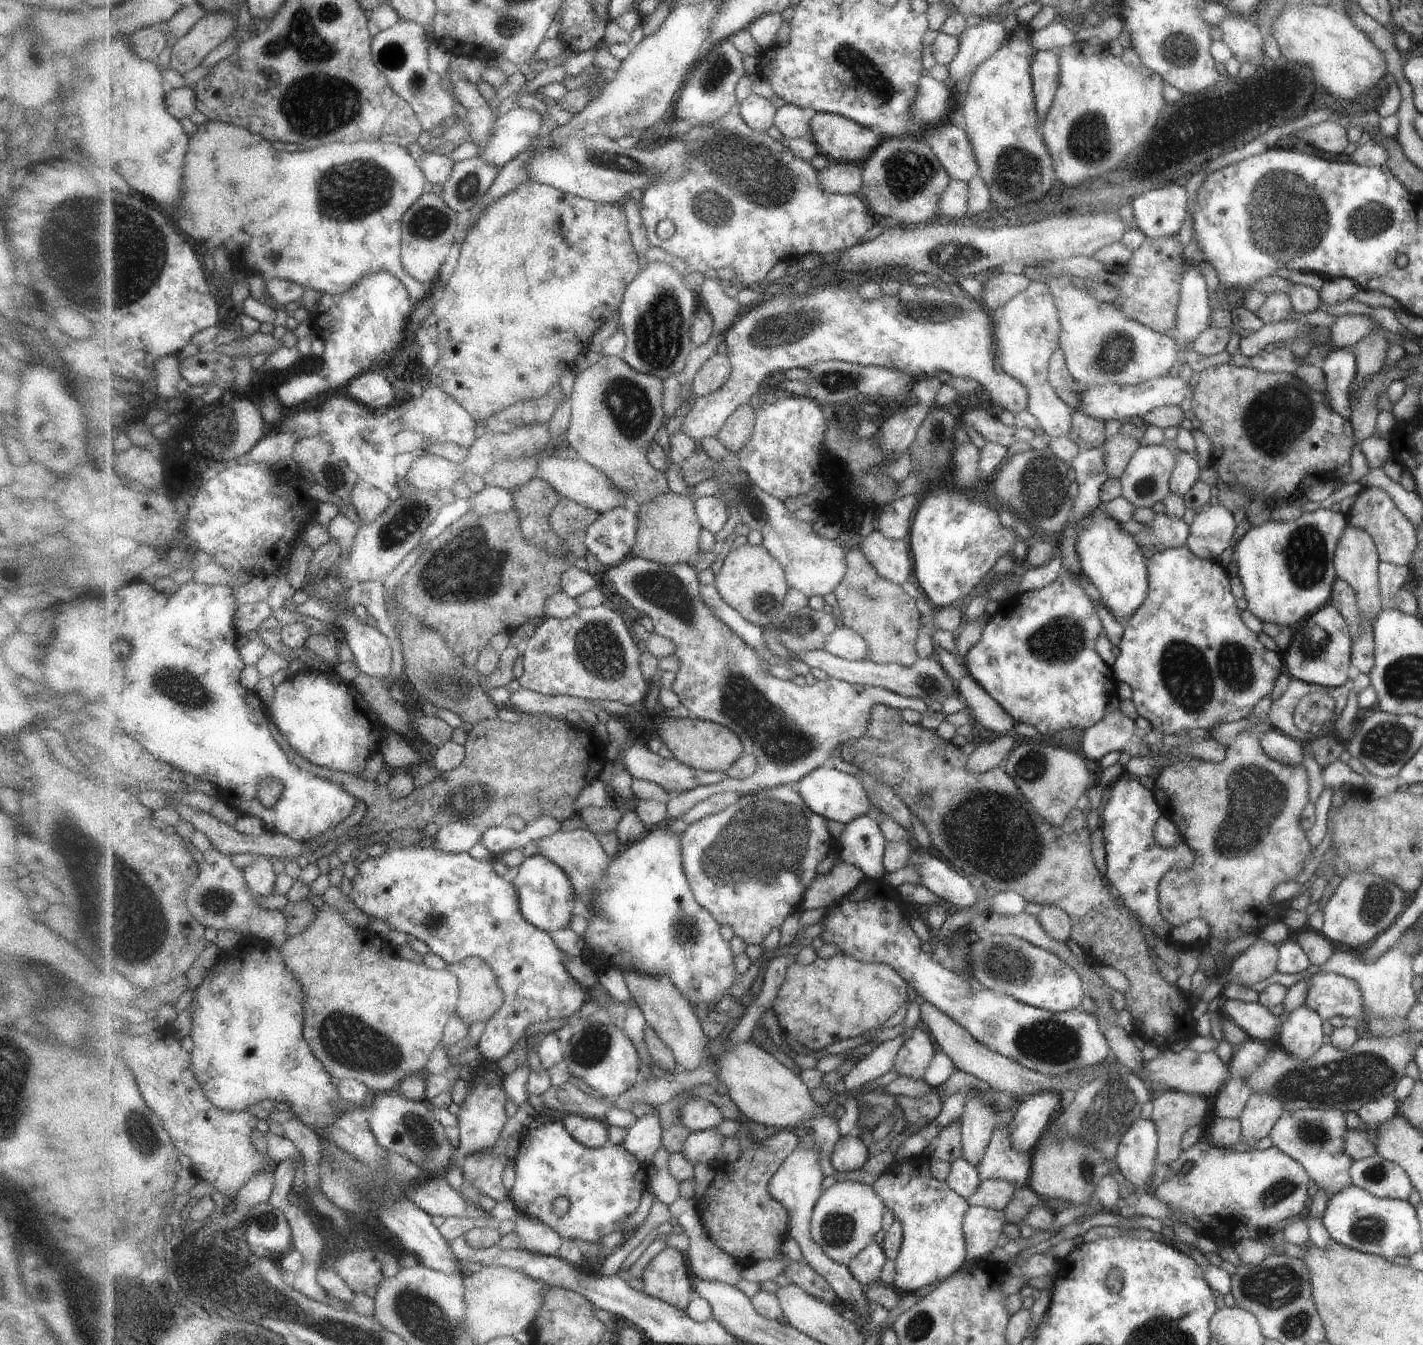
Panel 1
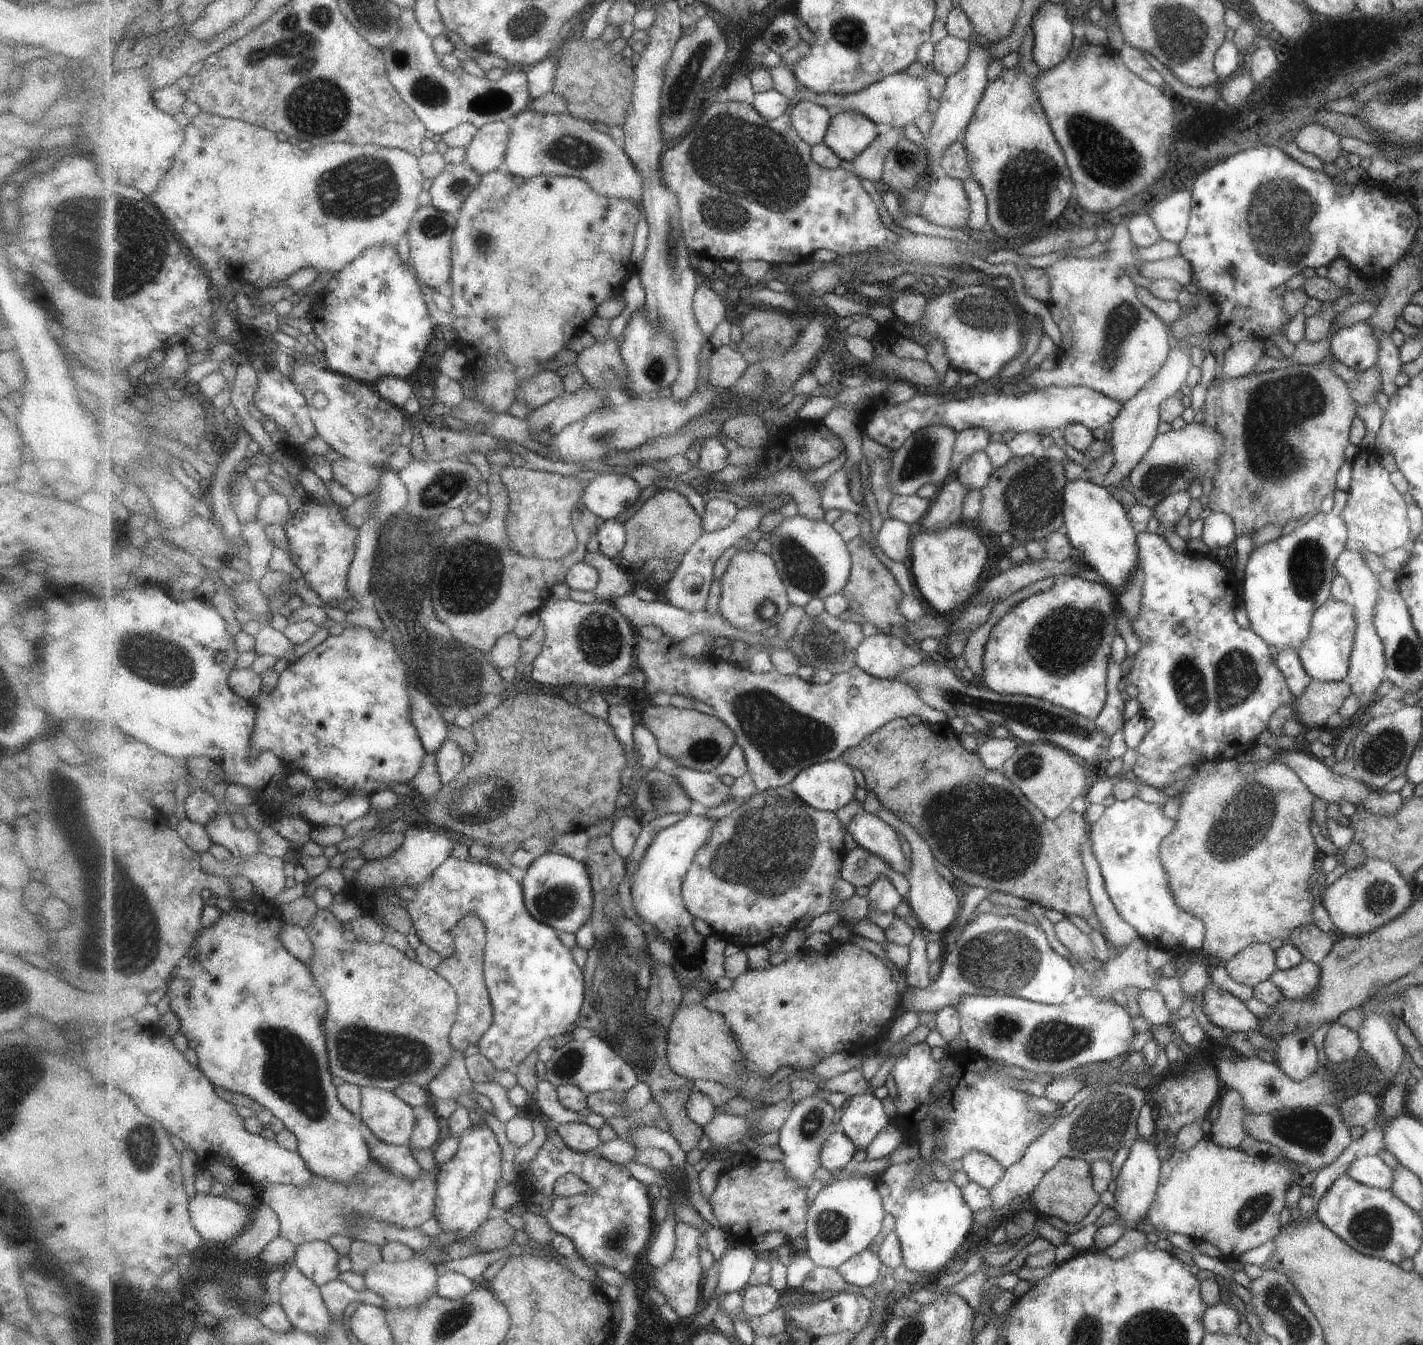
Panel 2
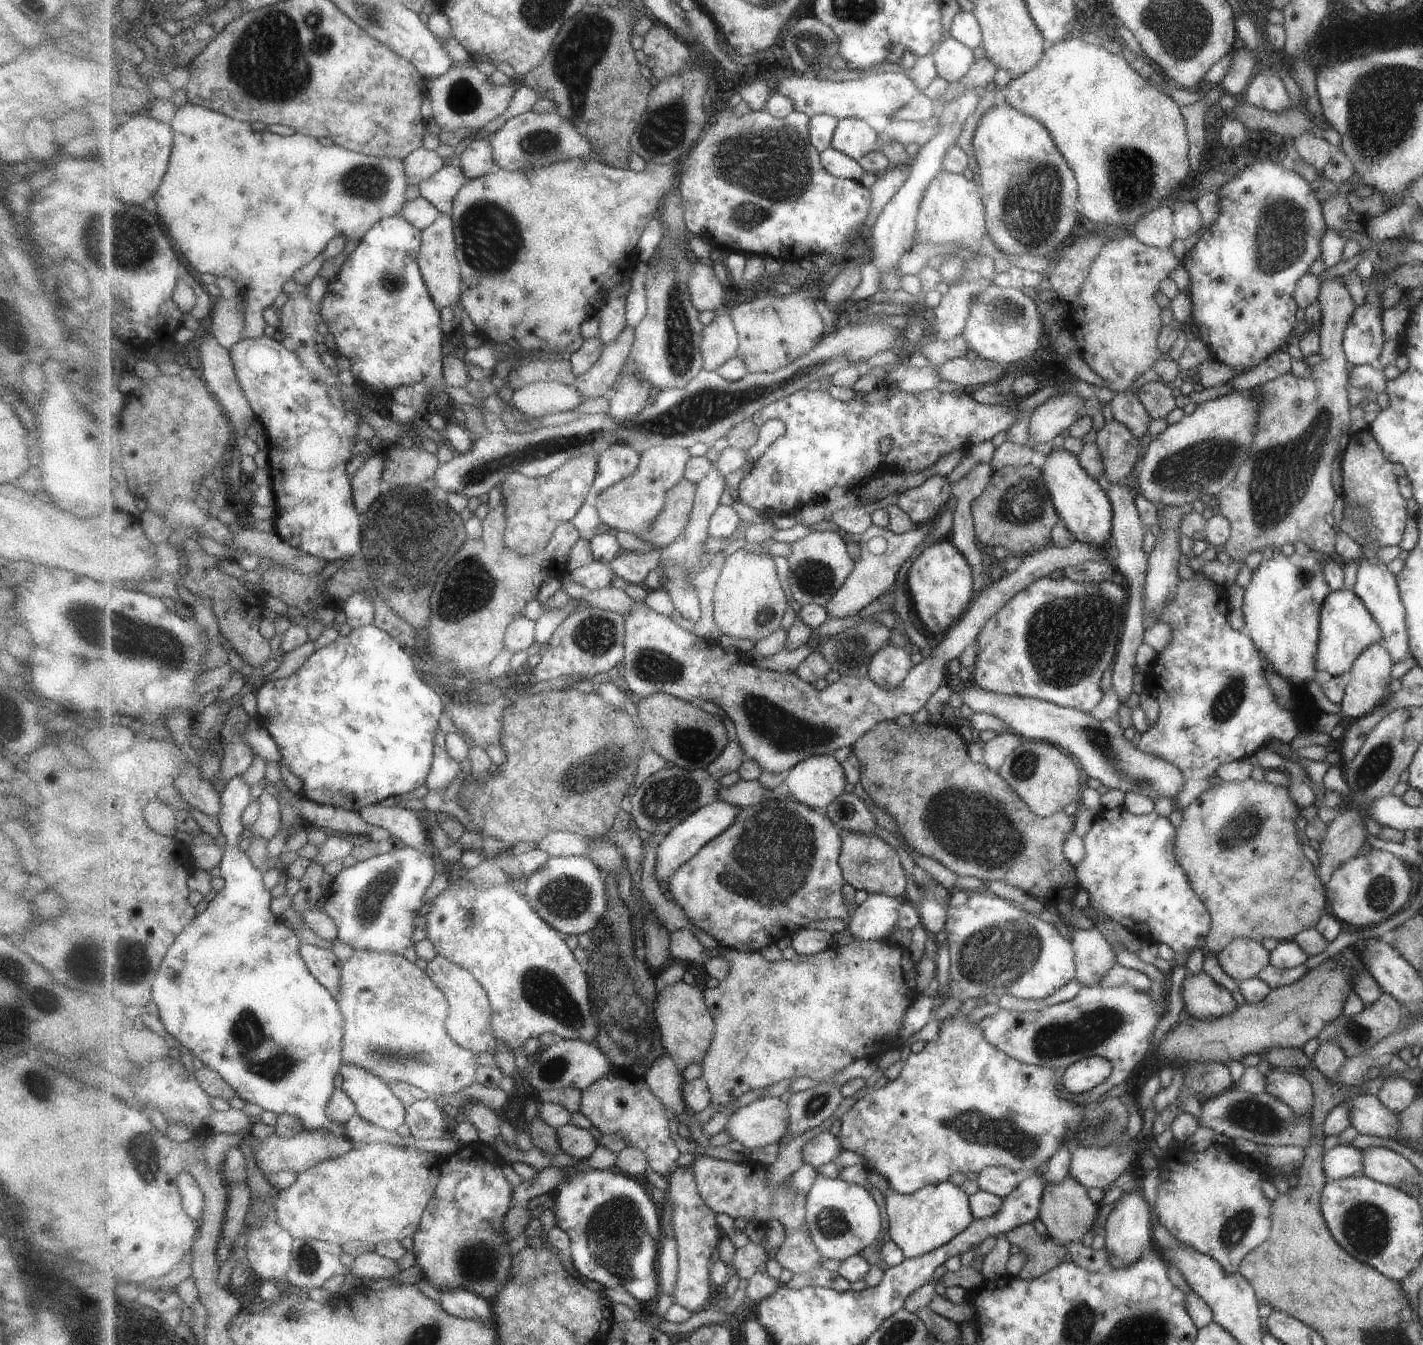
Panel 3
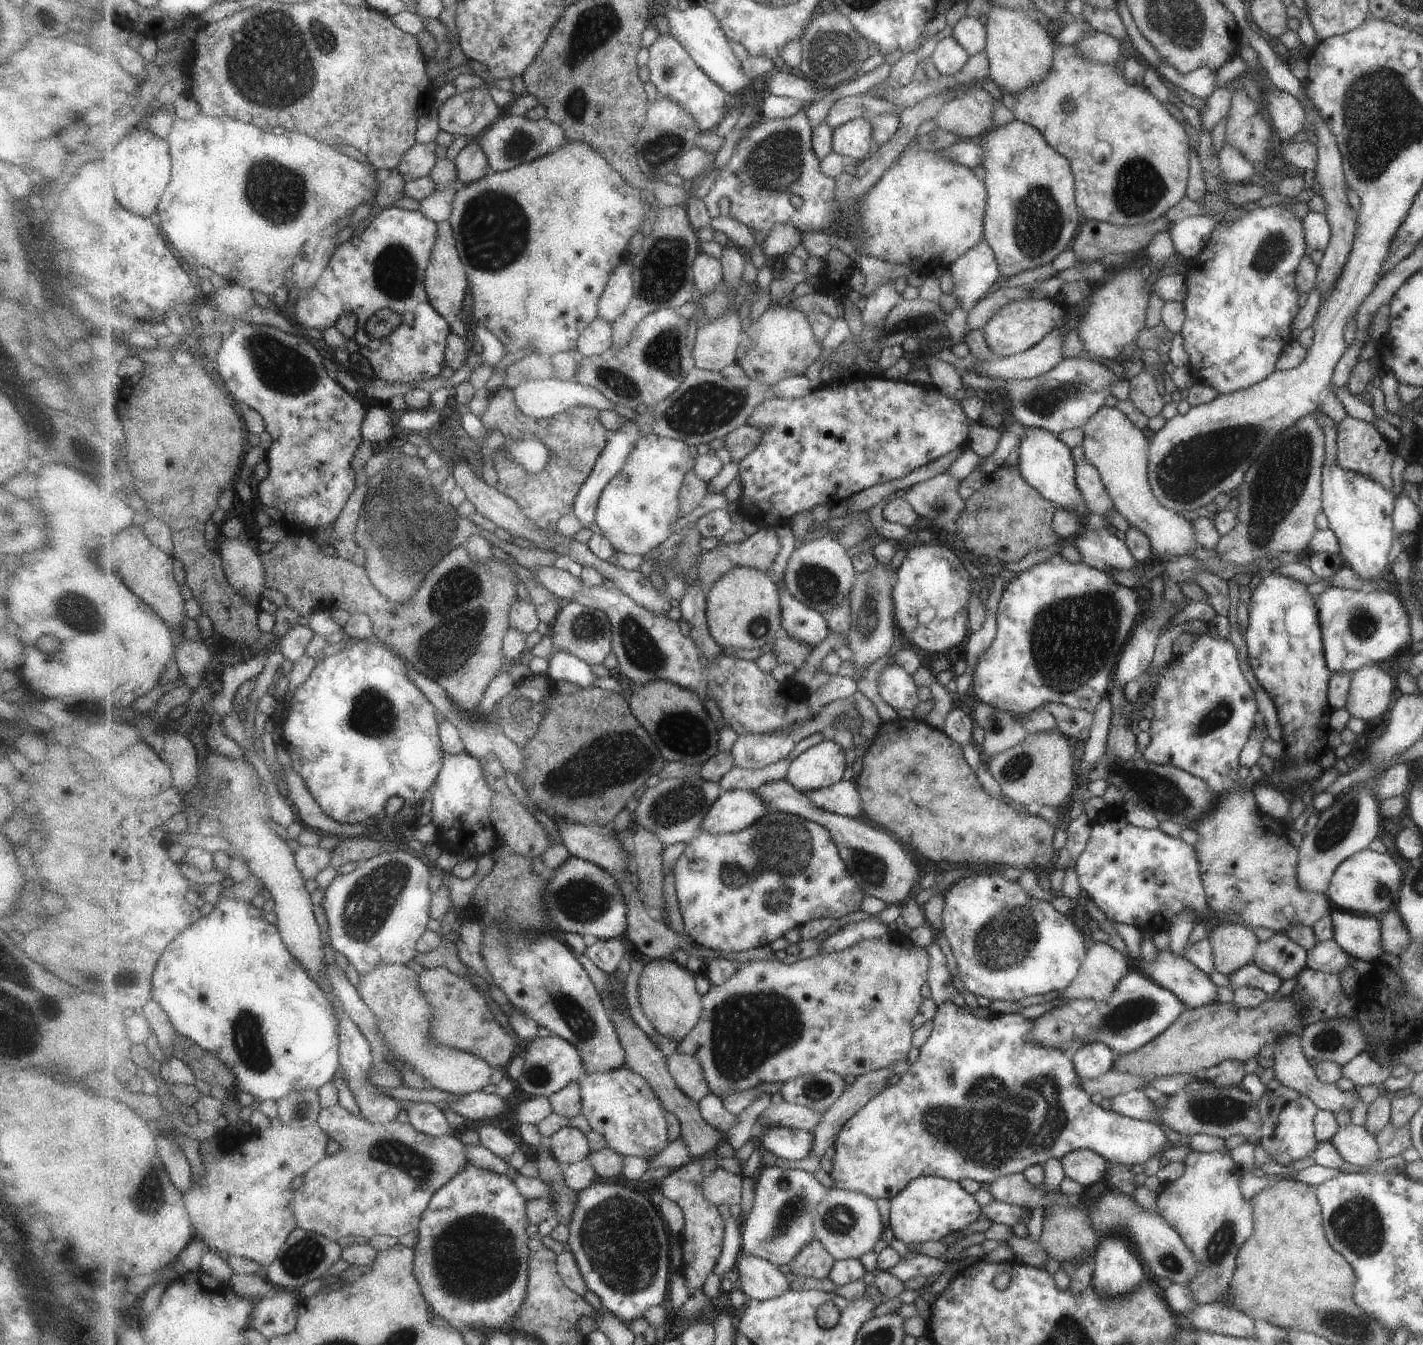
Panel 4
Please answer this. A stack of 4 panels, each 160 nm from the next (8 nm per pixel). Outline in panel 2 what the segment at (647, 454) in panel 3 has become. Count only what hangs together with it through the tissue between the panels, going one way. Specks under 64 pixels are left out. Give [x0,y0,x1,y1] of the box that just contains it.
[582,474,645,520]

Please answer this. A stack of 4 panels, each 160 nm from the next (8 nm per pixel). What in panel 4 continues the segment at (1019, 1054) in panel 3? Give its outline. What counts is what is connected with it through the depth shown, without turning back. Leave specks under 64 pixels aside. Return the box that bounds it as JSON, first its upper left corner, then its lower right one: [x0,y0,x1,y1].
[925,938,1187,1058]

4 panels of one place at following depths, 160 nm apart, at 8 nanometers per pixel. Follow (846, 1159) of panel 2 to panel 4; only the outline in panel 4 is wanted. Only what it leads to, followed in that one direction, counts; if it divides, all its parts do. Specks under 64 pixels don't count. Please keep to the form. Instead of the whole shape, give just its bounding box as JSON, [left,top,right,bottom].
[760,1126,813,1160]

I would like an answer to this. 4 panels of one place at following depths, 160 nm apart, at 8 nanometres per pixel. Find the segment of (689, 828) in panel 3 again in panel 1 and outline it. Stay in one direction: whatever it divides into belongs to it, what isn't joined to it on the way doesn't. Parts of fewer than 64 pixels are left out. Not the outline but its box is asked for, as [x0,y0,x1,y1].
[581,821,741,1008]

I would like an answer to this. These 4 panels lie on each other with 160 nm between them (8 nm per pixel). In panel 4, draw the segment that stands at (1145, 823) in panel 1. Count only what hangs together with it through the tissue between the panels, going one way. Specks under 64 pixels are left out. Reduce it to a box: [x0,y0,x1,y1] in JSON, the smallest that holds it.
[1072,806,1207,932]

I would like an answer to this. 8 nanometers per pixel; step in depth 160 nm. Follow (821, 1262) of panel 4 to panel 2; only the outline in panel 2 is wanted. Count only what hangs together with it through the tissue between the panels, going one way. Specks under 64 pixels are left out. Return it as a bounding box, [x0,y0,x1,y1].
[709,1161,852,1293]

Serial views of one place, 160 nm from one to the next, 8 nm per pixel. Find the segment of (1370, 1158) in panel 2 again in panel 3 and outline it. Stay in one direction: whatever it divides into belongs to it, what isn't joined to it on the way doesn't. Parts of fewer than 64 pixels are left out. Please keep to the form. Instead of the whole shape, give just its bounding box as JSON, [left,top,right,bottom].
[1321,1145,1361,1180]

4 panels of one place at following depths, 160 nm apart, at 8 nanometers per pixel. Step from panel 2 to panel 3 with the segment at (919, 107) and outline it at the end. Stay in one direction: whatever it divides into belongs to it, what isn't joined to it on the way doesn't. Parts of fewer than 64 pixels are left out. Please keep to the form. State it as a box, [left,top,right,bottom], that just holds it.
[777,71,921,120]

